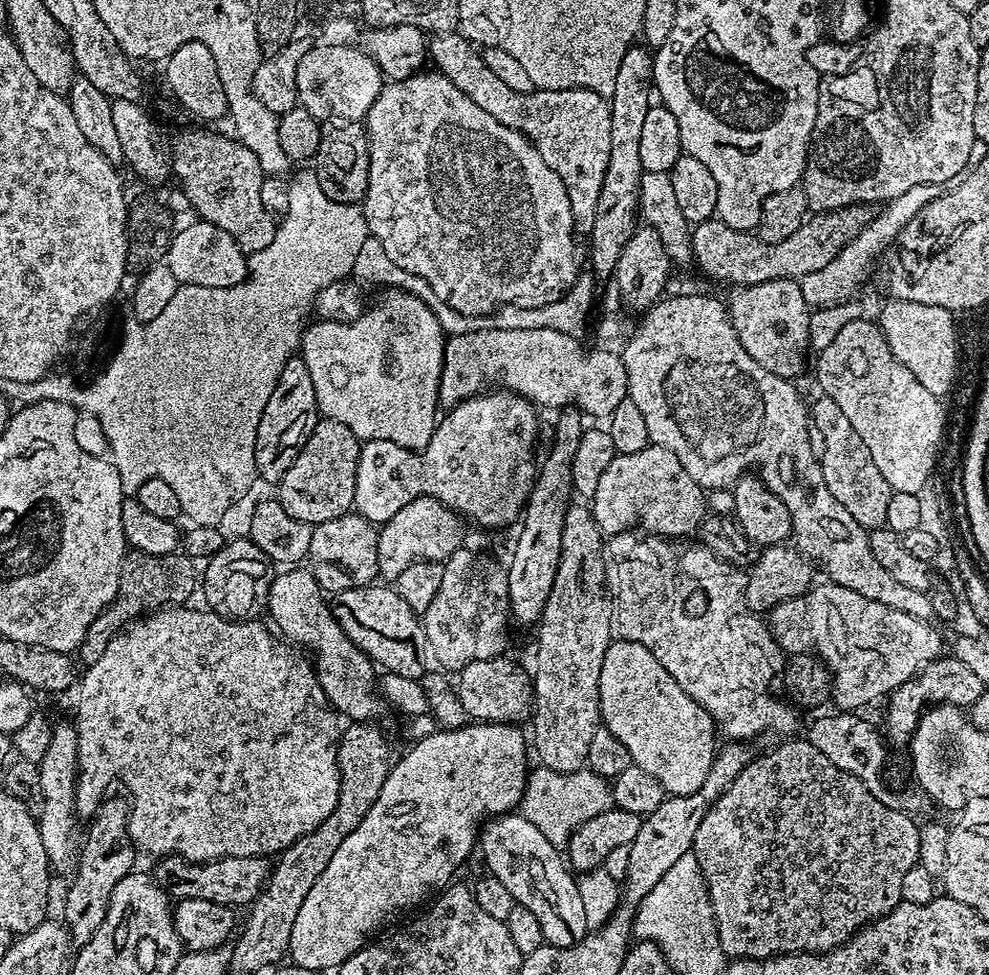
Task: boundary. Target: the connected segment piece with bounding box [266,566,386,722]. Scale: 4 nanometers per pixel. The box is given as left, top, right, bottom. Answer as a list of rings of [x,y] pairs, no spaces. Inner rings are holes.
[[[292,566],[273,575],[266,612],[272,615],[271,623],[278,632],[280,627],[279,635],[285,641],[301,644],[312,651],[318,682],[337,713],[344,718],[349,716],[347,719],[352,722],[375,721],[375,716],[386,708],[386,704],[378,691],[378,680],[372,677],[374,661],[346,635],[342,626],[338,626],[324,599],[325,593],[311,571],[304,566]]]

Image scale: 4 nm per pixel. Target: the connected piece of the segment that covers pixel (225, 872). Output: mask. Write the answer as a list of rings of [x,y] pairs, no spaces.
[[[166,856],[157,859],[155,864],[156,885],[164,889],[169,897],[177,901],[206,899],[231,906],[251,905],[268,883],[268,875],[272,872],[272,864],[267,856],[227,856],[221,860],[208,860],[204,864],[196,864],[193,860],[184,860],[180,856]]]

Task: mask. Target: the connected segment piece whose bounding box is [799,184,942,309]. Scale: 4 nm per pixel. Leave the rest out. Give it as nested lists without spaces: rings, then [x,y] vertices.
[[[927,184],[926,186],[914,186],[911,190],[906,190],[906,194],[887,201],[879,209],[878,215],[875,215],[871,223],[856,238],[850,241],[832,262],[827,263],[822,270],[806,274],[799,281],[800,289],[809,306],[813,309],[829,308],[835,304],[842,304],[853,299],[857,295],[856,291],[863,286],[864,279],[868,276],[868,267],[887,248],[889,251],[890,245],[899,237],[900,231],[908,225],[910,218],[917,216],[922,209],[930,202],[934,202],[934,198],[938,198],[941,194],[941,185]]]

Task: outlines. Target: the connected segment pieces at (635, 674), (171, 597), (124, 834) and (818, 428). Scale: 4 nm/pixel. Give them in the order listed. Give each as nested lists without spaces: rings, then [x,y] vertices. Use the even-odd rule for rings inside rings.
[[[613,639],[602,658],[598,694],[603,727],[608,728],[610,734],[622,742],[622,746],[626,746],[635,767],[646,770],[646,774],[652,778],[658,778],[668,796],[694,794],[694,790],[706,782],[706,774],[710,774],[712,760],[718,751],[718,725],[704,707],[694,702],[694,698],[690,698],[690,694],[686,694],[686,690],[682,690],[682,686],[678,686],[670,674],[666,674],[666,666],[662,666],[662,662],[658,662],[658,658],[654,658],[646,646],[629,640]]]
[[[135,550],[125,551],[122,562],[122,574],[118,582],[118,594],[102,610],[98,618],[86,630],[86,638],[81,642],[78,656],[85,665],[98,662],[102,658],[102,650],[125,626],[132,621],[147,616],[148,613],[156,611],[157,608],[169,606],[184,606],[188,600],[198,592],[198,564],[191,556],[185,556],[179,551],[170,554],[142,554]],[[81,656],[81,657],[80,657]]]
[[[124,798],[112,799],[104,799],[95,816],[91,817],[88,837],[82,840],[78,848],[78,859],[74,864],[76,877],[64,896],[62,923],[68,929],[71,947],[76,950],[94,938],[94,930],[98,930],[98,926],[102,926],[102,918],[106,918],[114,886],[118,886],[118,882],[122,882],[122,878],[137,867],[138,849],[128,837],[129,801]]]
[[[821,395],[820,401],[810,408],[810,420],[814,431],[822,434],[826,445],[826,454],[820,457],[822,478],[826,478],[826,486],[830,486],[830,494],[834,494],[837,504],[846,506],[846,510],[865,530],[879,528],[887,518],[887,506],[893,494],[892,487],[882,478],[878,466],[874,466],[874,458],[870,458],[870,450],[866,450],[866,442],[858,438],[858,430],[850,426],[850,418],[842,414],[838,402]]]

